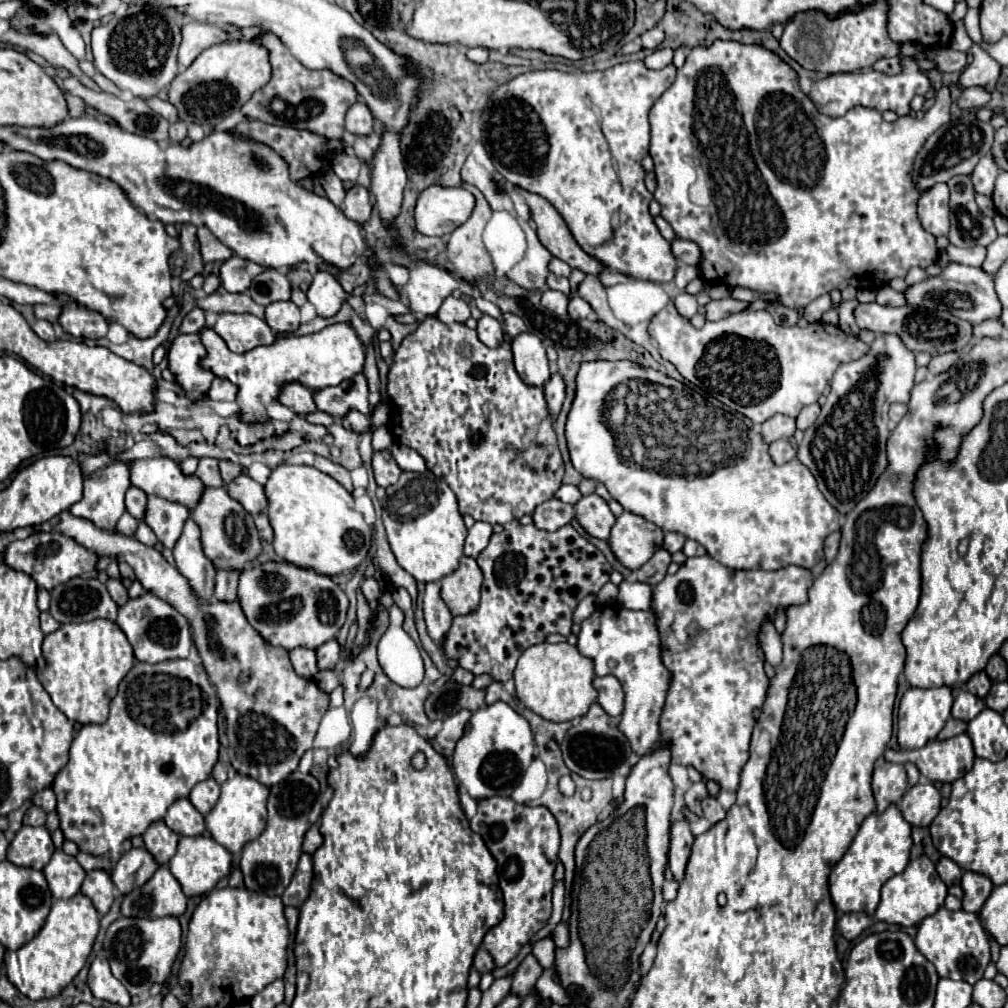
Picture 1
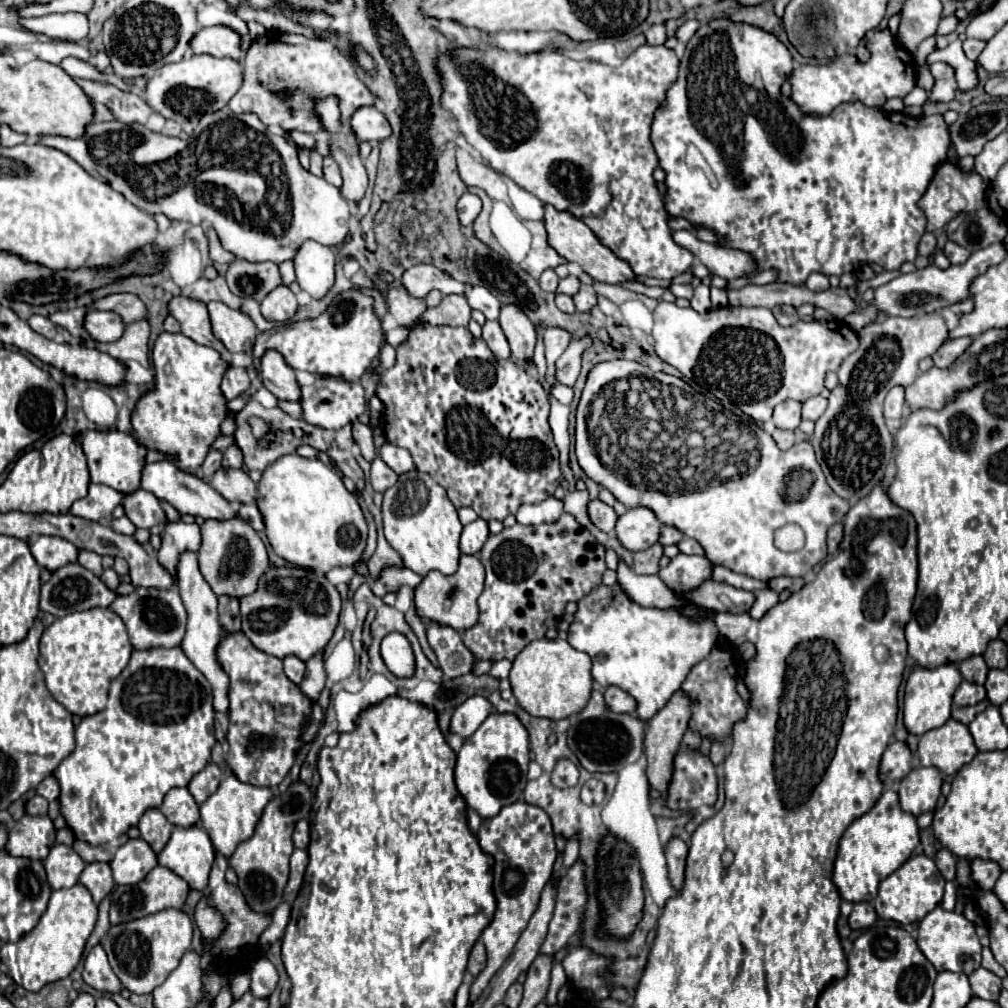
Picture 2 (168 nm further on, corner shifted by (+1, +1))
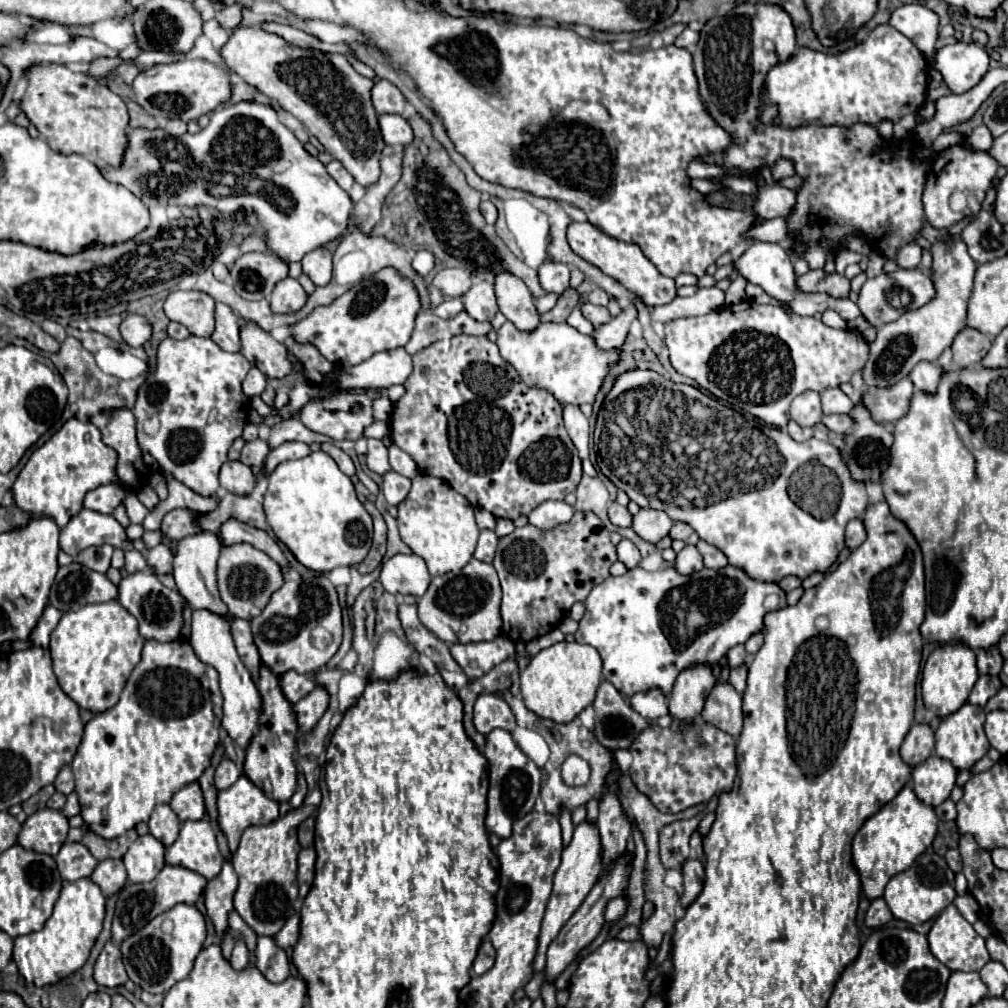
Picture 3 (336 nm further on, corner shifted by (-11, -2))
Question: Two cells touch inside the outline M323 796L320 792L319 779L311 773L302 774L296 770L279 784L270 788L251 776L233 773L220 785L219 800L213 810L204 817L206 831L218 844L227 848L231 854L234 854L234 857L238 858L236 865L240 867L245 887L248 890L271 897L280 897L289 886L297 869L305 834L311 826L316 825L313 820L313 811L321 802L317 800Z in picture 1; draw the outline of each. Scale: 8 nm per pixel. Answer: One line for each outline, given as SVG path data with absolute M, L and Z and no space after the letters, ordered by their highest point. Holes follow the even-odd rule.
M299 770L269 789L267 826L257 839L246 844L236 865L240 867L248 890L280 897L295 874L305 834L316 825L314 808L321 802L317 801L319 797L323 798L324 795L320 792L319 779L311 773L302 774Z
M238 773L231 774L220 785L217 804L204 817L207 834L223 848L227 848L231 854L234 854L234 857L239 858L246 844L257 839L267 826L269 793L270 789L255 778Z

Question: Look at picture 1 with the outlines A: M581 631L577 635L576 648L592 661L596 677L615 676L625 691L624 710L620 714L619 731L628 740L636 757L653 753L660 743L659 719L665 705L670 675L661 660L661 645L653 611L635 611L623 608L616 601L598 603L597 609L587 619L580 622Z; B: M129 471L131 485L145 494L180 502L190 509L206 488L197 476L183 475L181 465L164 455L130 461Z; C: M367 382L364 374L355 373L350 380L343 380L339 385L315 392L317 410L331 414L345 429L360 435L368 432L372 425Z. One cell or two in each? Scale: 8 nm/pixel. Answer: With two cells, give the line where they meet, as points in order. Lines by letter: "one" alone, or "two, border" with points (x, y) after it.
A: one
B: one
C: two, border (369, 415), (353, 407), (340, 421)

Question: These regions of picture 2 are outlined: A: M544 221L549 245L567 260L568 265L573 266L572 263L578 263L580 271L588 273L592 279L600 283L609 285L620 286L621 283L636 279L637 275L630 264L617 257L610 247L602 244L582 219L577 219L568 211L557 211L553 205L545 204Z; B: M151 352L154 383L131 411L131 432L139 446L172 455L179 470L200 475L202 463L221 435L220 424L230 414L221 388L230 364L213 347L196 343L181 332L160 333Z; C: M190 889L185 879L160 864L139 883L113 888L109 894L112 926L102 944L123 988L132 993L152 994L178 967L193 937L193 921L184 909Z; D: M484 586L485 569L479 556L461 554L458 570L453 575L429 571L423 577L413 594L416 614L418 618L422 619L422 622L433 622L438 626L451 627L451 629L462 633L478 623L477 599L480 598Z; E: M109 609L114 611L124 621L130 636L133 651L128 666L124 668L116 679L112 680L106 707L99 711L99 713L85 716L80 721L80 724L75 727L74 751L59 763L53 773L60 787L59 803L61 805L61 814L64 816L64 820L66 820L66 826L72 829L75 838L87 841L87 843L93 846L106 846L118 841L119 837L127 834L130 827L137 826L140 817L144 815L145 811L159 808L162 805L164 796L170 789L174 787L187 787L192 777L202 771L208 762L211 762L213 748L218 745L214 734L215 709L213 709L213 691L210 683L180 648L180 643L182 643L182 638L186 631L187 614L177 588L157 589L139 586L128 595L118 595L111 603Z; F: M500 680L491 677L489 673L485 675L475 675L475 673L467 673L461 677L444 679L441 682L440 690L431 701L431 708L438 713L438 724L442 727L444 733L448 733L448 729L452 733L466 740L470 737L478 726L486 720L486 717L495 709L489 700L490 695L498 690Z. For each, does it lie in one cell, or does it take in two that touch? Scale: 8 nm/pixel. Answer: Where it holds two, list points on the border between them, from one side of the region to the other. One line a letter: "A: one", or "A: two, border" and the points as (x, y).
A: one
B: one
C: two, border (183, 909), (164, 908), (112, 926)
D: one
E: two, border (179, 646), (152, 646), (150, 648), (133, 649)
F: two, border (488, 698), (481, 694), (473, 694), (466, 698), (453, 711), (449, 724), (450, 729)

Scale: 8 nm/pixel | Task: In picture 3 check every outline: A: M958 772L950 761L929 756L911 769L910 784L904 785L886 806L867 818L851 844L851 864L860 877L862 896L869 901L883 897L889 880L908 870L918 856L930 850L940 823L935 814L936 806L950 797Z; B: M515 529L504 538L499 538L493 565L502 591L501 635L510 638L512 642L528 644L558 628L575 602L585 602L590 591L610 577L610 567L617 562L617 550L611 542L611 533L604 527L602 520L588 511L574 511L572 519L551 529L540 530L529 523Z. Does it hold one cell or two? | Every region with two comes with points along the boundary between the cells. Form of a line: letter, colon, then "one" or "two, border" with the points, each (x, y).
A: two, border (910, 784), (915, 795), (923, 803), (935, 808)
B: one

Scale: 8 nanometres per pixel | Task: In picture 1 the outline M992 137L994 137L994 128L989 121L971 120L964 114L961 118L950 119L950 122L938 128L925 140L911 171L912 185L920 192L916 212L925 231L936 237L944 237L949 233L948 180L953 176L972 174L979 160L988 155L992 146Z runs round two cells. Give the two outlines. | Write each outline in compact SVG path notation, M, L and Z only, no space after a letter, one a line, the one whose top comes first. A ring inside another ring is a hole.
M966 114L961 118L950 119L950 122L938 128L925 140L912 165L912 185L916 191L923 193L935 187L935 184L947 184L953 176L972 174L979 160L988 155L992 146L992 137L994 137L994 128L989 121L971 120L966 118Z
M946 183L935 184L920 193L917 214L925 231L933 236L944 237L950 230L950 208L948 208L950 190Z

